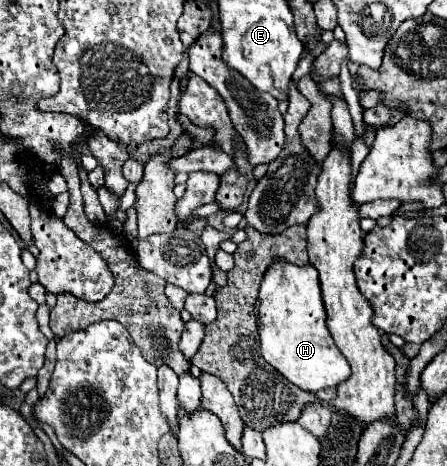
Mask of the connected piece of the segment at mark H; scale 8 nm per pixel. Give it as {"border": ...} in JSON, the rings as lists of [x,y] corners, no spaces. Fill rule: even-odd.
{"border":[[[282,258],[272,260],[260,284],[256,306],[260,354],[286,380],[302,390],[318,392],[338,386],[338,382],[344,382],[350,376],[348,360],[328,334],[326,310],[320,298],[320,282],[312,264],[296,266]]]}

